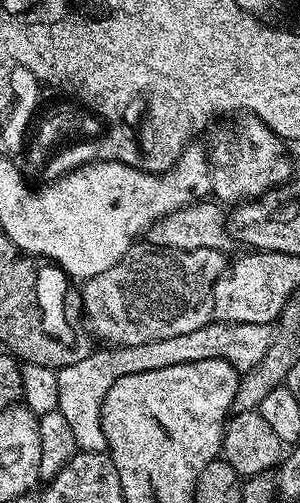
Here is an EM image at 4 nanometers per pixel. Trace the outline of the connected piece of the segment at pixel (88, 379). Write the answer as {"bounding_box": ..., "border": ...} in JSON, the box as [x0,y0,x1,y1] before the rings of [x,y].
{"bounding_box":[56,321,274,452],"border":[[[210,321],[205,327],[194,329],[191,333],[183,333],[178,339],[164,339],[128,349],[95,349],[87,357],[83,357],[83,361],[75,361],[75,365],[56,368],[58,379],[56,410],[61,411],[63,417],[67,417],[78,451],[104,452],[107,448],[107,437],[101,424],[103,397],[107,397],[107,389],[111,389],[111,385],[115,385],[119,377],[208,359],[222,359],[231,364],[238,373],[244,373],[250,371],[259,361],[263,361],[263,353],[267,353],[273,341],[273,333],[274,328],[268,323],[251,325]]]}

